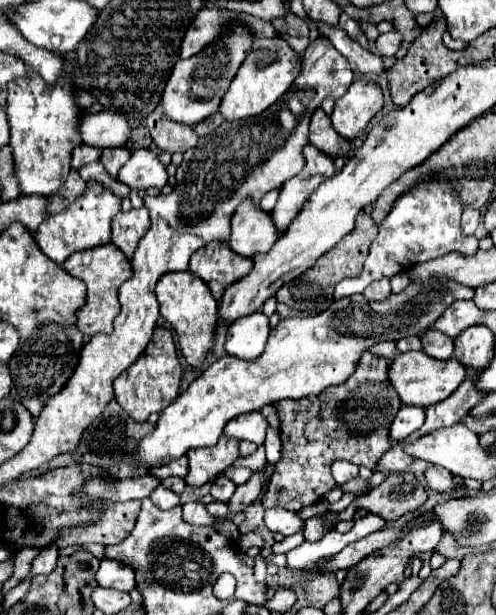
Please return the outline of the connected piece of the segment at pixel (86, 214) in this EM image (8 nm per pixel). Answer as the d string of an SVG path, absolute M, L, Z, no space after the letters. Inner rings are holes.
M88 181L86 193L82 193L72 205L68 205L66 211L42 221L42 225L34 231L34 239L46 257L62 265L66 257L70 257L76 251L110 243L110 221L120 211L120 201L122 199L116 197L110 189L106 189L102 183Z

